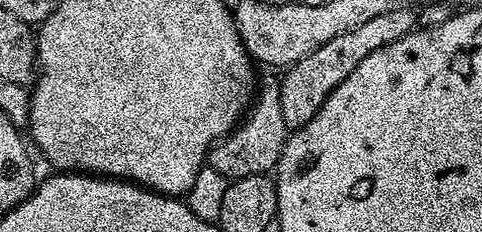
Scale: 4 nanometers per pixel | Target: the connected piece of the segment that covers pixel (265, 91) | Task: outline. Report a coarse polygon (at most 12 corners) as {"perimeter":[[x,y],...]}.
{"perimeter":[[281,86],[256,90],[244,120],[209,150],[230,179],[272,174],[287,126]]}

